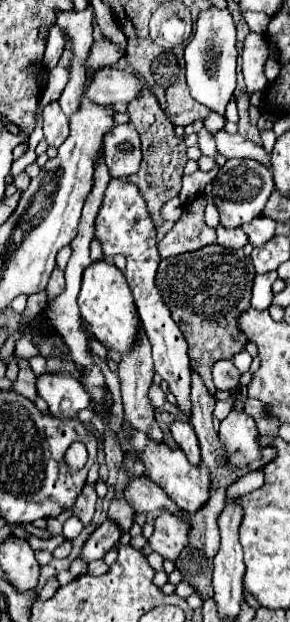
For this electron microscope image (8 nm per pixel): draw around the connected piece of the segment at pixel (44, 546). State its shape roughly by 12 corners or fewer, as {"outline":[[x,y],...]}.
{"outline":[[63,534],[50,539],[30,535],[27,538],[34,551],[53,552],[65,541]]}

